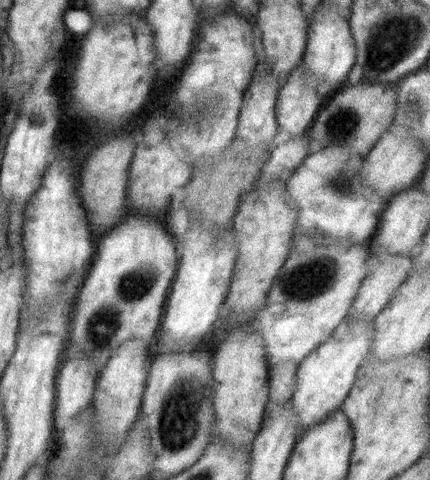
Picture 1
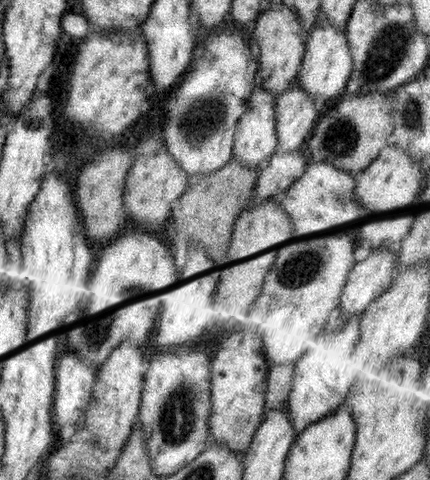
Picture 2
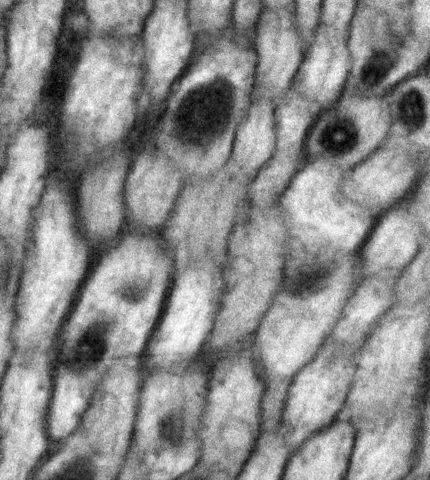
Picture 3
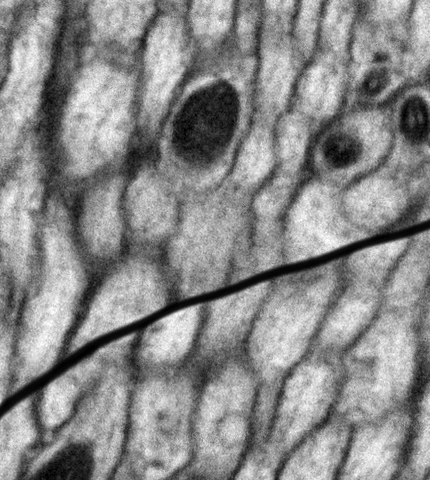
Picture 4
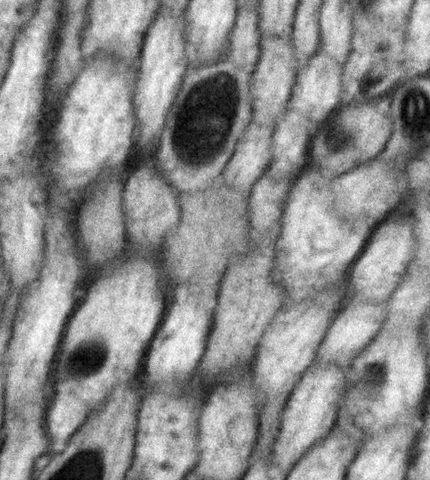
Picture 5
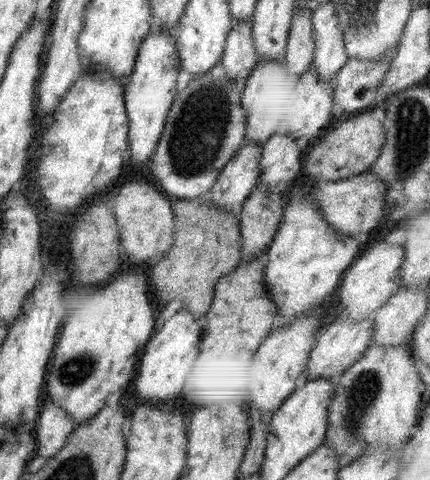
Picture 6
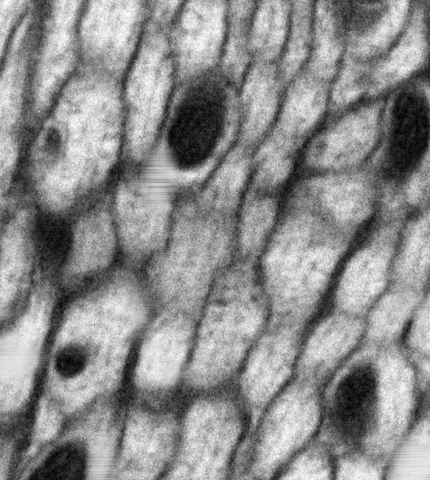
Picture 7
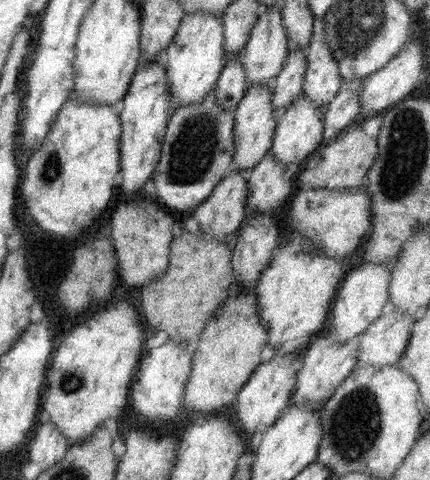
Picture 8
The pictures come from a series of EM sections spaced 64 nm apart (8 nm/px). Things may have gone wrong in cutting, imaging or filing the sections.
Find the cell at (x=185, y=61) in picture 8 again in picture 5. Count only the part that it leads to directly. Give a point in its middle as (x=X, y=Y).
(x=209, y=17)

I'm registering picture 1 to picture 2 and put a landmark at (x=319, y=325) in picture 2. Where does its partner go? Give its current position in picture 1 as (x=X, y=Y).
(x=327, y=335)

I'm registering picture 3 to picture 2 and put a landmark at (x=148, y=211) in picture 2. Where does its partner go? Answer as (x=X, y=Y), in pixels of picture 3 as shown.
(x=149, y=205)

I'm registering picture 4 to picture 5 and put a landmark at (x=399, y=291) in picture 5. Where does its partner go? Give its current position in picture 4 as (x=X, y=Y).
(x=389, y=288)

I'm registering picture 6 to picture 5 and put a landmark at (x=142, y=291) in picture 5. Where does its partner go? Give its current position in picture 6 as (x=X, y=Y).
(x=136, y=295)

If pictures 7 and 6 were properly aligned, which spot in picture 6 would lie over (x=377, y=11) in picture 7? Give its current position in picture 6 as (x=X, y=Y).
(x=376, y=24)

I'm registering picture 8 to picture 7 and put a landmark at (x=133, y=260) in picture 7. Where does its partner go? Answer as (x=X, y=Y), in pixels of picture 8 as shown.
(x=134, y=275)

